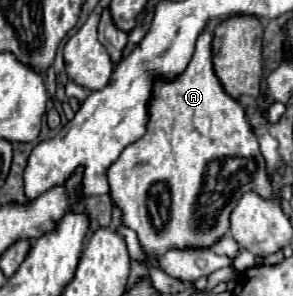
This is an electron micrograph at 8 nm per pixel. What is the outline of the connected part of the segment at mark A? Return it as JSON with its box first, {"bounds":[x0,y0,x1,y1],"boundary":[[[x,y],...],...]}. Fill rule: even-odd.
{"bounds":[108,31,272,257],"boundary":[[[204,31],[198,41],[196,41],[196,51],[186,67],[186,71],[176,77],[174,81],[170,83],[156,83],[154,85],[154,97],[152,97],[152,103],[150,103],[150,123],[148,123],[148,129],[146,129],[146,135],[140,137],[136,143],[128,145],[120,157],[110,165],[108,169],[108,183],[110,183],[110,197],[112,197],[112,205],[118,207],[122,211],[122,223],[130,229],[136,231],[138,235],[138,241],[140,241],[140,247],[144,249],[144,253],[148,257],[162,257],[162,253],[170,251],[170,249],[208,249],[212,247],[216,241],[220,241],[226,233],[228,233],[228,227],[230,227],[230,213],[234,211],[234,205],[238,205],[240,197],[246,193],[246,191],[254,191],[258,193],[260,197],[270,197],[272,195],[272,185],[270,185],[270,177],[266,173],[266,163],[264,163],[264,157],[258,149],[258,139],[248,123],[248,117],[246,117],[246,111],[244,107],[234,101],[220,85],[220,81],[216,79],[214,71],[212,71],[212,61],[210,61],[210,41],[212,41],[212,35],[208,31]]]}

